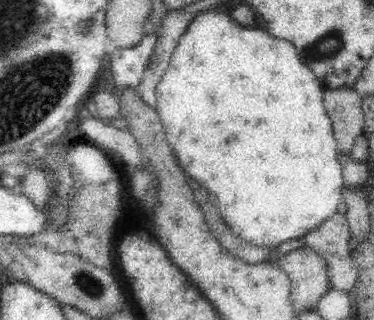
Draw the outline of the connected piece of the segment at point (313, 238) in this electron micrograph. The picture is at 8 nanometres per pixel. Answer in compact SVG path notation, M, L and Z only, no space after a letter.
M338 212L300 238L304 246L309 246L327 259L330 289L347 294L356 286L358 280L358 268L350 258L349 238L350 229L345 214Z

